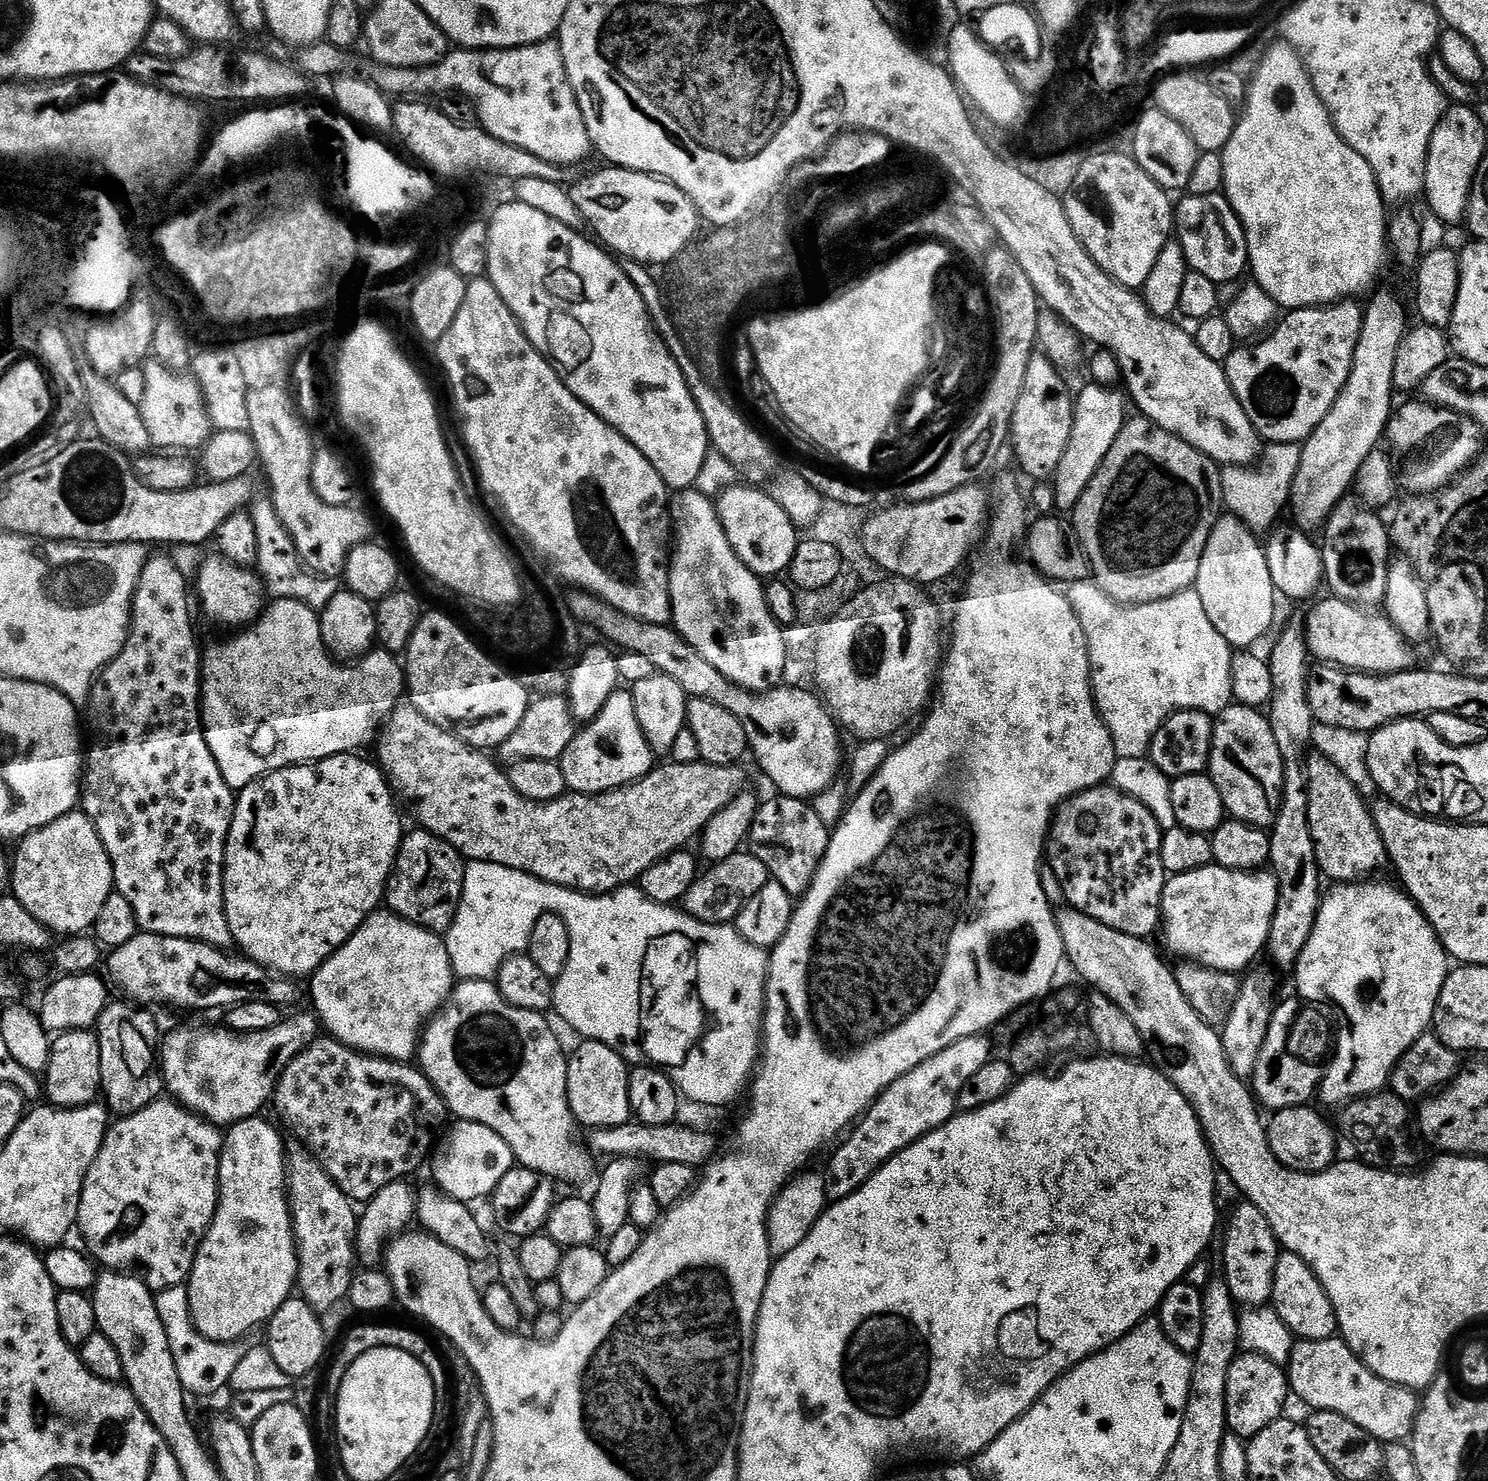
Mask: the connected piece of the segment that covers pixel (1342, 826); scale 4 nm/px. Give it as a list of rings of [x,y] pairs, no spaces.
[[[1317,755],[1316,760],[1307,761],[1307,828],[1314,842],[1315,862],[1319,873],[1333,883],[1355,883],[1389,861],[1377,823],[1369,810],[1367,801],[1356,791],[1338,768],[1325,756]]]

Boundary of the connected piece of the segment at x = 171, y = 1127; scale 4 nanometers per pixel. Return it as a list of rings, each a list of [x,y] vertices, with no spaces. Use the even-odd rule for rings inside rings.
[[[167,1098],[168,1100],[153,1099],[145,1106],[144,1109],[138,1110],[136,1113],[117,1119],[115,1123],[109,1127],[107,1136],[104,1140],[104,1147],[102,1147],[92,1169],[85,1176],[84,1189],[80,1192],[80,1205],[78,1206],[78,1214],[76,1215],[76,1224],[78,1225],[78,1232],[84,1235],[85,1240],[89,1246],[92,1247],[91,1255],[95,1257],[101,1264],[104,1263],[109,1269],[112,1270],[124,1270],[128,1267],[127,1264],[135,1264],[138,1268],[144,1268],[147,1272],[146,1280],[149,1285],[156,1285],[158,1282],[162,1285],[177,1285],[180,1278],[177,1274],[183,1273],[186,1276],[191,1273],[191,1266],[193,1264],[193,1258],[196,1256],[196,1248],[202,1242],[207,1241],[207,1237],[210,1234],[210,1226],[212,1225],[212,1219],[216,1217],[216,1206],[218,1203],[218,1197],[220,1195],[220,1170],[219,1170],[219,1150],[221,1143],[221,1136],[217,1125],[207,1121],[203,1116],[187,1109],[183,1104],[177,1102],[175,1099]],[[174,1240],[180,1240],[180,1248],[172,1248],[172,1242]],[[166,1246],[166,1252],[164,1256],[160,1254],[162,1248]]]

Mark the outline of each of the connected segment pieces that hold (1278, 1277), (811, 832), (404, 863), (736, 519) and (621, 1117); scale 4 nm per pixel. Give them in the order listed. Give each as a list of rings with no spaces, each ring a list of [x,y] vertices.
[[[1283,1249],[1277,1260],[1271,1307],[1285,1328],[1291,1329],[1297,1337],[1308,1340],[1326,1340],[1339,1333],[1336,1311],[1321,1285],[1304,1259],[1298,1254]]]
[[[783,794],[774,796],[774,799],[757,807],[757,812],[750,831],[751,839],[760,844],[763,840],[782,839],[788,849],[785,860],[769,863],[769,875],[780,884],[781,888],[794,900],[804,896],[825,858],[826,850],[832,839],[831,829],[820,820],[816,810],[807,801],[786,797]]]
[[[414,828],[401,841],[395,866],[384,891],[385,907],[424,929],[443,933],[453,924],[465,882],[467,861],[460,851],[433,832]]]
[[[733,486],[727,489],[716,504],[716,512],[720,515],[724,533],[734,554],[738,554],[740,561],[758,577],[787,573],[796,554],[798,529],[792,524],[786,510],[763,490],[755,492],[752,488],[739,488]]]
[[[584,1040],[576,1049],[571,1049],[568,1061],[568,1105],[572,1111],[572,1117],[577,1125],[584,1124],[588,1130],[597,1128],[622,1127],[633,1119],[634,1113],[628,1097],[628,1074],[629,1065],[624,1057],[620,1056],[610,1046],[606,1046],[597,1040]]]

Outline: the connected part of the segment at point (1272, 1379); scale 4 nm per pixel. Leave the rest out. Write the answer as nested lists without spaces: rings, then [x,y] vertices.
[[[1244,1352],[1239,1355],[1233,1355],[1228,1365],[1225,1388],[1225,1402],[1228,1407],[1227,1427],[1240,1436],[1254,1438],[1283,1417],[1280,1415],[1284,1412],[1284,1403],[1290,1400],[1288,1377],[1283,1367],[1276,1365],[1265,1355],[1257,1355],[1255,1352]]]

